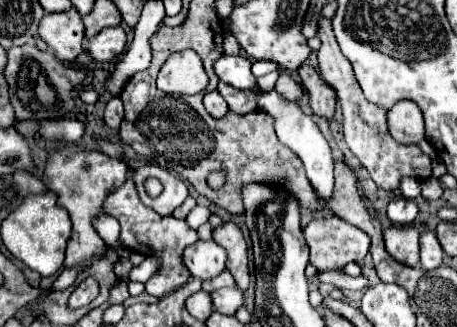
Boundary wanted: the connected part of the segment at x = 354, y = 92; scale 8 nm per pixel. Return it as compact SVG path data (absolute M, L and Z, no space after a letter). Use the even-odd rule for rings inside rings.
M326 17L320 19L320 29L318 29L318 37L322 39L322 47L318 51L318 71L322 75L322 79L336 91L336 99L342 107L344 113L344 137L346 143L350 147L350 151L360 159L360 163L368 169L370 177L374 179L374 183L386 191L394 191L400 185L400 177L410 175L416 179L424 179L428 175L432 175L430 169L430 157L424 155L420 151L418 145L400 145L396 143L388 129L386 129L386 111L372 105L362 89L358 87L354 73L352 73L352 65L348 63L348 59L342 55L334 33L332 33L332 25Z

